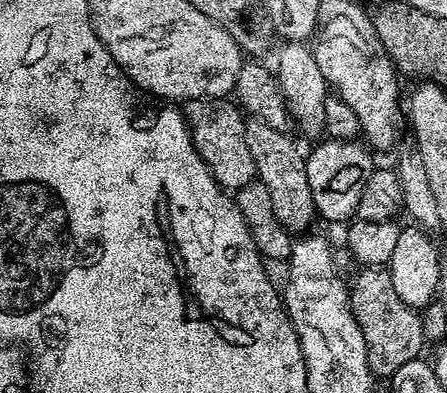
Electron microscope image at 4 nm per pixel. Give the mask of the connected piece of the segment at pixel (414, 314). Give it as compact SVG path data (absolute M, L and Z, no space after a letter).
M387 266L359 268L356 280L351 280L348 300L350 309L366 337L368 350L368 367L373 376L391 377L395 371L402 369L406 361L421 358L423 347L426 347L422 321L417 308L406 305L402 297L394 290L394 281L390 281Z

